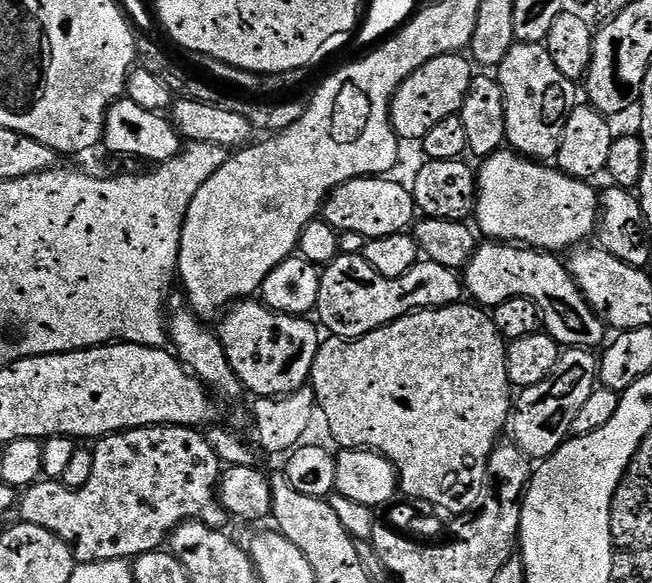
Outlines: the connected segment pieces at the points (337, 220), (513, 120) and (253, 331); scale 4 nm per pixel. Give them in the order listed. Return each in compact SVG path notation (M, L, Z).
M360 177L337 187L322 208L325 223L338 232L360 234L367 240L405 231L416 216L415 200L405 185L388 179L392 178Z
M519 42L513 44L510 54L506 54L506 58L501 62L498 79L506 102L507 143L522 156L541 162L551 161L560 150L560 139L564 136L566 122L578 106L578 100L576 100L577 81L566 78L566 74L562 74L562 70L558 70L558 66L554 66L554 58L550 58L544 44L522 44Z
M252 298L245 299L227 313L229 316L224 325L218 328L220 341L224 343L228 361L241 385L247 391L249 388L253 397L292 396L309 383L322 343L321 329L315 323L312 325L311 319L275 312L267 304L255 304L254 301Z

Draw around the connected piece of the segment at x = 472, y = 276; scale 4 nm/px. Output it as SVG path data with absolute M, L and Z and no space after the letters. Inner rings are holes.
M488 240L476 248L465 265L465 289L486 308L501 305L511 297L530 298L539 307L545 333L554 337L557 344L566 348L599 349L607 341L607 325L585 299L567 265L559 260L557 255L543 250Z

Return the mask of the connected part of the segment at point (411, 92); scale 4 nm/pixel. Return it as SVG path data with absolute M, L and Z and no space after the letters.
M449 54L426 62L402 86L392 98L392 129L401 141L423 141L424 135L433 126L438 126L442 118L450 118L459 113L466 94L474 79L474 64L467 55Z

